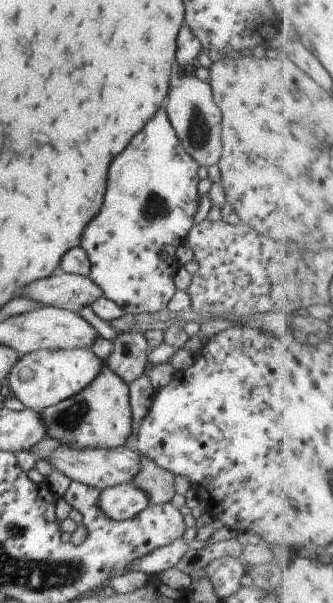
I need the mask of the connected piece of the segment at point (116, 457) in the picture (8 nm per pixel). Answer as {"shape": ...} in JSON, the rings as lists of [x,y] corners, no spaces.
{"shape":[[[61,446],[44,461],[47,461],[53,469],[58,469],[60,473],[67,475],[71,481],[80,481],[100,490],[130,483],[140,471],[140,454],[128,446],[112,447],[112,449],[102,449],[102,447],[72,449],[72,447]]]}

